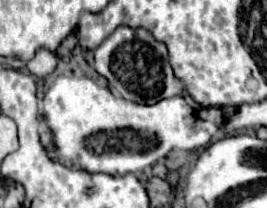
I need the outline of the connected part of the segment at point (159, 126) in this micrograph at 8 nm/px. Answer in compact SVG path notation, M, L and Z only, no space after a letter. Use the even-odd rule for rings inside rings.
M61 75L45 93L43 111L53 131L57 153L69 159L73 167L89 173L123 177L153 167L173 149L195 151L199 147L209 147L215 133L229 121L237 107L201 107L189 93L161 99L153 105L137 105L123 97L115 97L107 87L97 85L89 77Z

